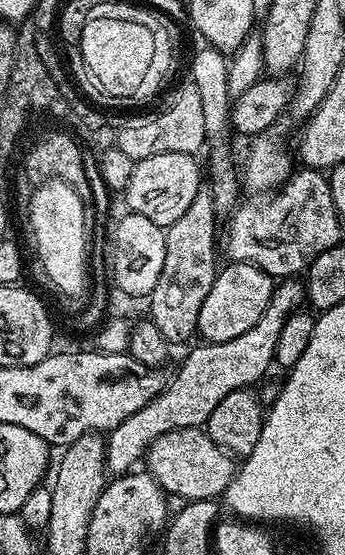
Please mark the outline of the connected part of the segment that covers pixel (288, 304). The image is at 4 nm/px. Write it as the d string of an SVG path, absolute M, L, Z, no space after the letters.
M280 281L271 293L261 320L257 320L249 332L241 332L241 336L233 340L203 342L193 347L184 356L179 371L170 375L167 387L153 400L149 400L141 412L133 412L129 420L121 420L121 424L117 424L117 428L106 435L108 471L115 476L128 473L136 465L134 462L146 455L157 436L177 428L202 427L209 420L213 408L217 408L217 404L221 404L229 392L246 390L254 387L254 382L261 381L267 369L272 369L277 339L281 336L281 328L285 328L285 320L290 314L296 313L304 302L305 286L302 281Z

